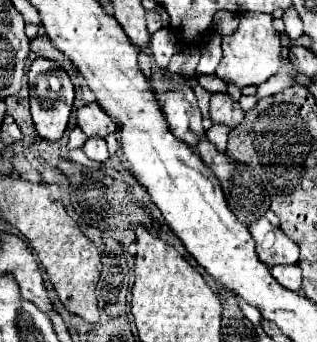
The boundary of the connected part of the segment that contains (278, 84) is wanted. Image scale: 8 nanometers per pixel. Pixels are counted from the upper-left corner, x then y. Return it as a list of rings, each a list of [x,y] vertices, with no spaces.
[[[287,61],[287,65],[277,73],[277,75],[273,75],[271,79],[267,79],[265,83],[261,83],[259,87],[257,87],[257,93],[255,93],[255,97],[257,99],[263,99],[263,97],[271,97],[271,95],[275,95],[275,93],[279,93],[279,91],[283,91],[285,87],[289,87],[289,85],[295,85],[295,81],[287,75],[287,69],[291,69],[291,71],[295,71],[297,73],[297,69],[295,69],[295,65],[291,63],[291,61]]]

